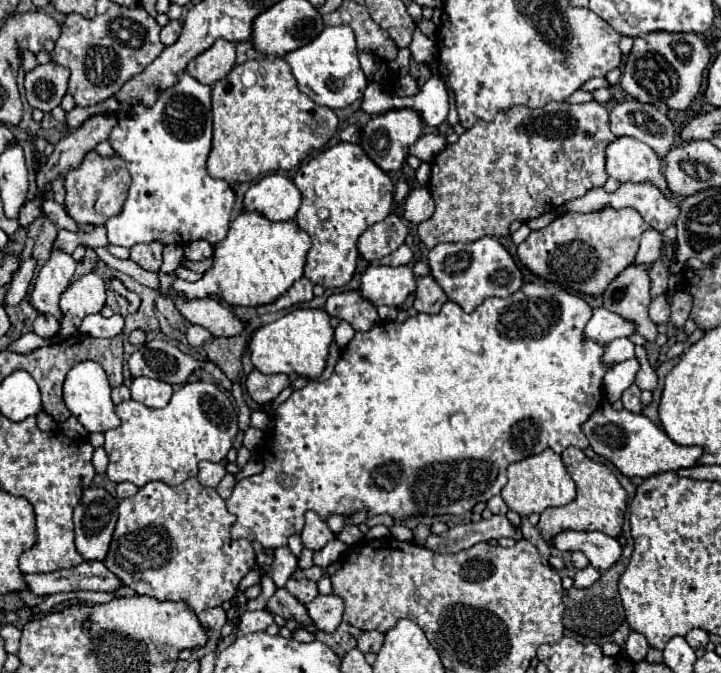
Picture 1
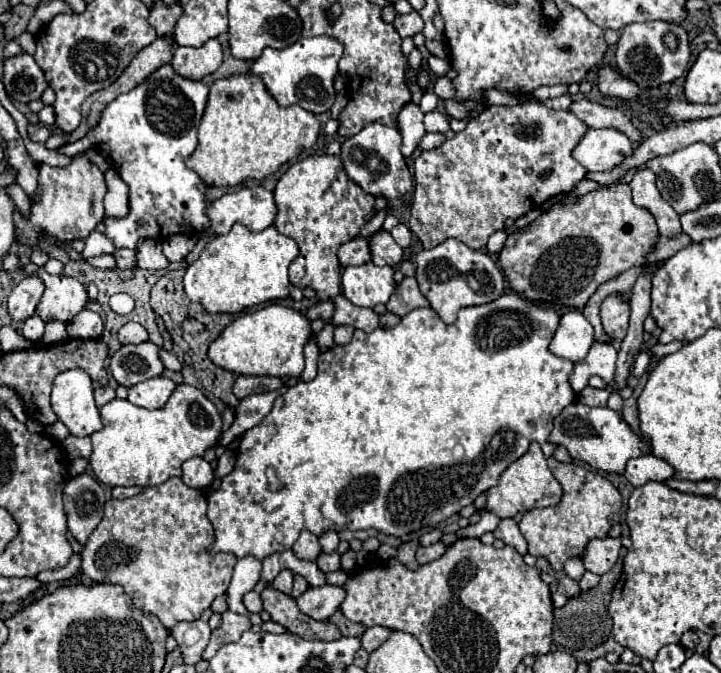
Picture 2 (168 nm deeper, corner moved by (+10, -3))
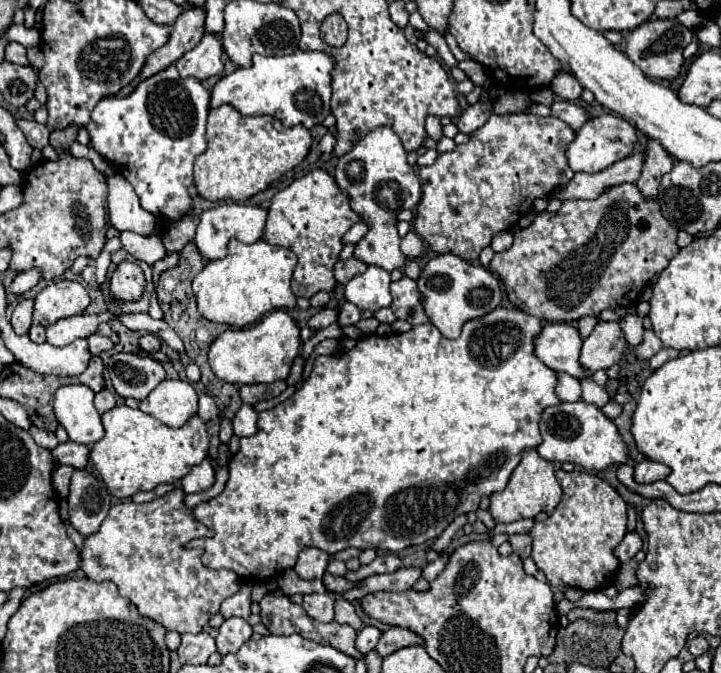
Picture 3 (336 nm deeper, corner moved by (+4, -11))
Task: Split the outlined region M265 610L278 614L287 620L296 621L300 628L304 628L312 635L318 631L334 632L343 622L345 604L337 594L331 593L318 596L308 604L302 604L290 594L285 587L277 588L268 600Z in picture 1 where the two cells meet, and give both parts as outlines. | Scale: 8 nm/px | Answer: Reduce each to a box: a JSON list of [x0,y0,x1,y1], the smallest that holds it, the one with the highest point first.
[[265,587,319,635],[305,593,345,632]]

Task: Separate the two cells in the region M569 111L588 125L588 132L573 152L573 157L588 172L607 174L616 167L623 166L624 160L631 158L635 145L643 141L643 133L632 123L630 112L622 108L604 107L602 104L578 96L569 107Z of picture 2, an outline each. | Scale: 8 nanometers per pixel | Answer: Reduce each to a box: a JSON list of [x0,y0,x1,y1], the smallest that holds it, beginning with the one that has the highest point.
[[569,97,643,144],[573,128,635,173]]

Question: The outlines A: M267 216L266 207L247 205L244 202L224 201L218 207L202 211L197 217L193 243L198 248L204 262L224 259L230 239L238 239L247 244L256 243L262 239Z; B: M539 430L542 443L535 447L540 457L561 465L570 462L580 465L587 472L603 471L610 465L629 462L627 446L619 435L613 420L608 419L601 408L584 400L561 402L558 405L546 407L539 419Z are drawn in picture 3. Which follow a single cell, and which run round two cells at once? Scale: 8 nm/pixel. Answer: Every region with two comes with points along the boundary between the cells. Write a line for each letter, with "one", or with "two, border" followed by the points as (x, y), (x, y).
A: one
B: one

